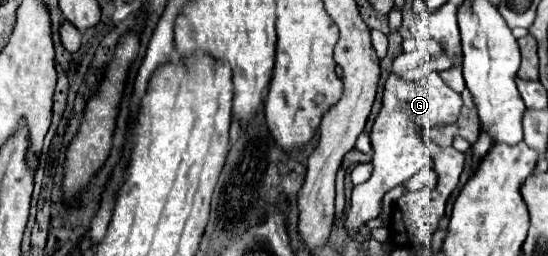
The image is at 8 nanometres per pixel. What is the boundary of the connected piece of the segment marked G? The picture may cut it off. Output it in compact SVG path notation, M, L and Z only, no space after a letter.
M437 71L429 73L425 79L417 83L405 83L397 77L387 79L385 91L383 91L383 105L381 111L371 127L371 145L373 145L373 175L369 181L355 185L351 207L347 211L345 229L349 235L359 233L359 229L381 215L383 209L383 195L403 185L407 179L411 179L415 173L419 173L423 167L433 165L433 157L427 151L427 135L425 129L433 129L437 125L453 123L459 117L461 103L459 93L455 93L451 87L443 83Z

